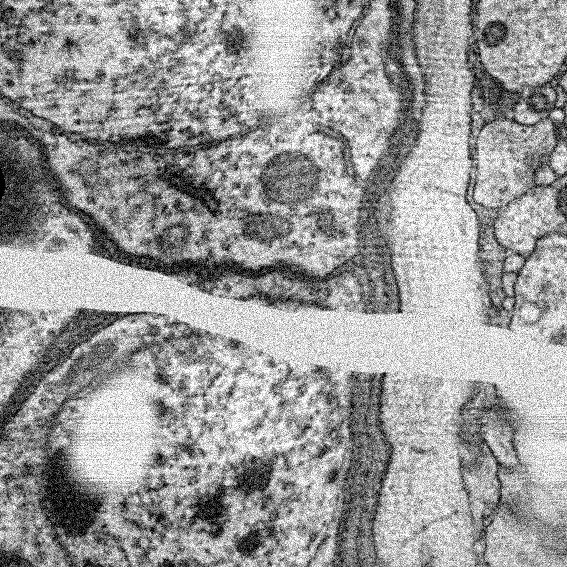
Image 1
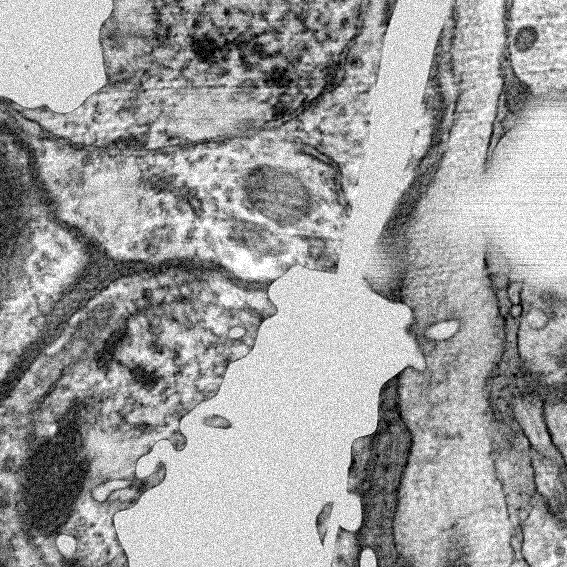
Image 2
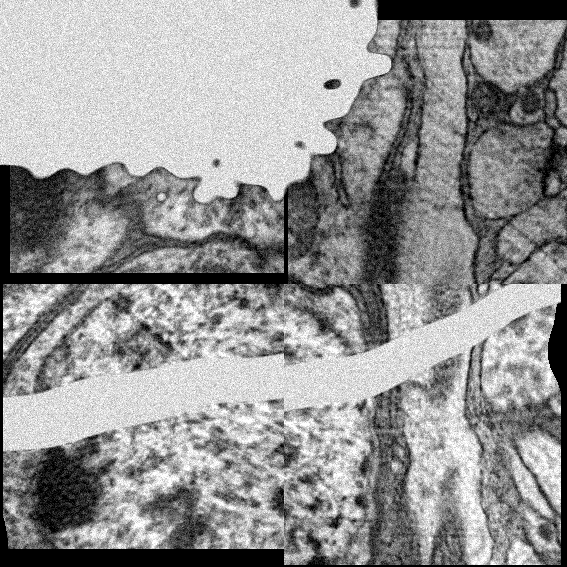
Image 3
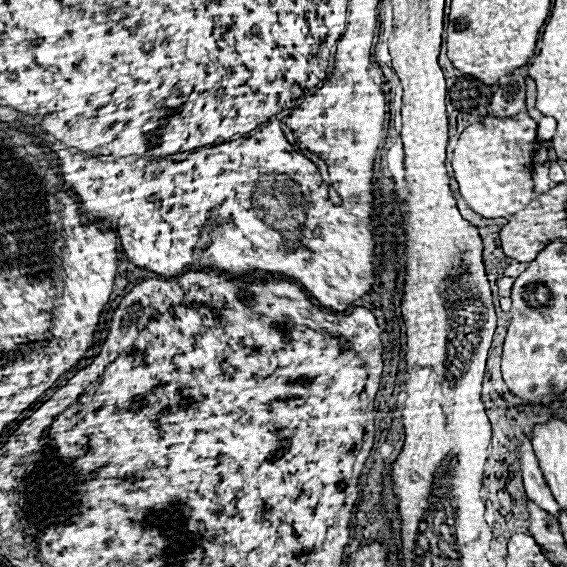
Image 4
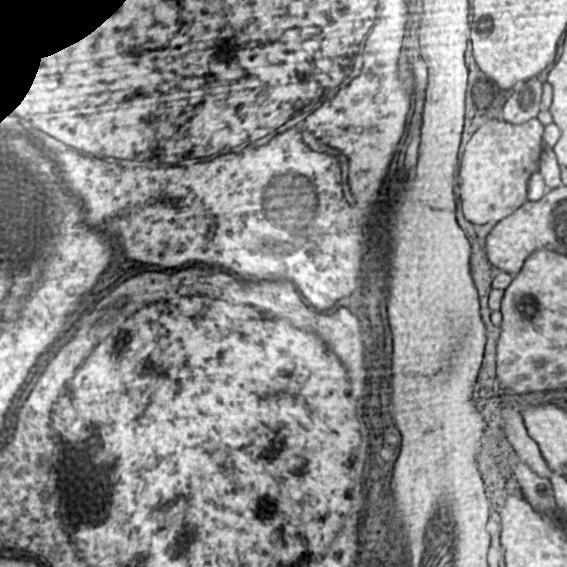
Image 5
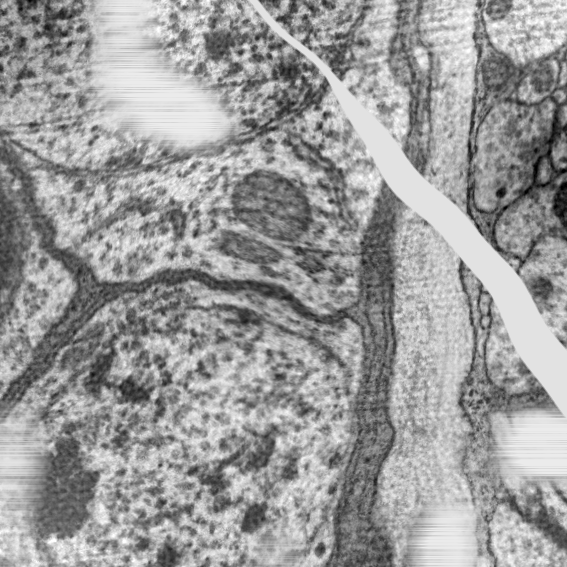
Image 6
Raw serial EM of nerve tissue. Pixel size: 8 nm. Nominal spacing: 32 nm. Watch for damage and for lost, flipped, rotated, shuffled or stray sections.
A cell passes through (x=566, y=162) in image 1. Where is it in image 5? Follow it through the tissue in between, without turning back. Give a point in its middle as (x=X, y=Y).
(x=550, y=170)

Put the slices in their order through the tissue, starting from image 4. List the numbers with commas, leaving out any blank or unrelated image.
4, 3, 5, 6, 2, 1

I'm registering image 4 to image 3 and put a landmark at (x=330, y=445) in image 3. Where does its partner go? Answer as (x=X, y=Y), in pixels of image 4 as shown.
(x=322, y=432)

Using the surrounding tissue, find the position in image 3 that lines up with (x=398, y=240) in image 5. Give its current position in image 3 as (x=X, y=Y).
(x=397, y=240)

